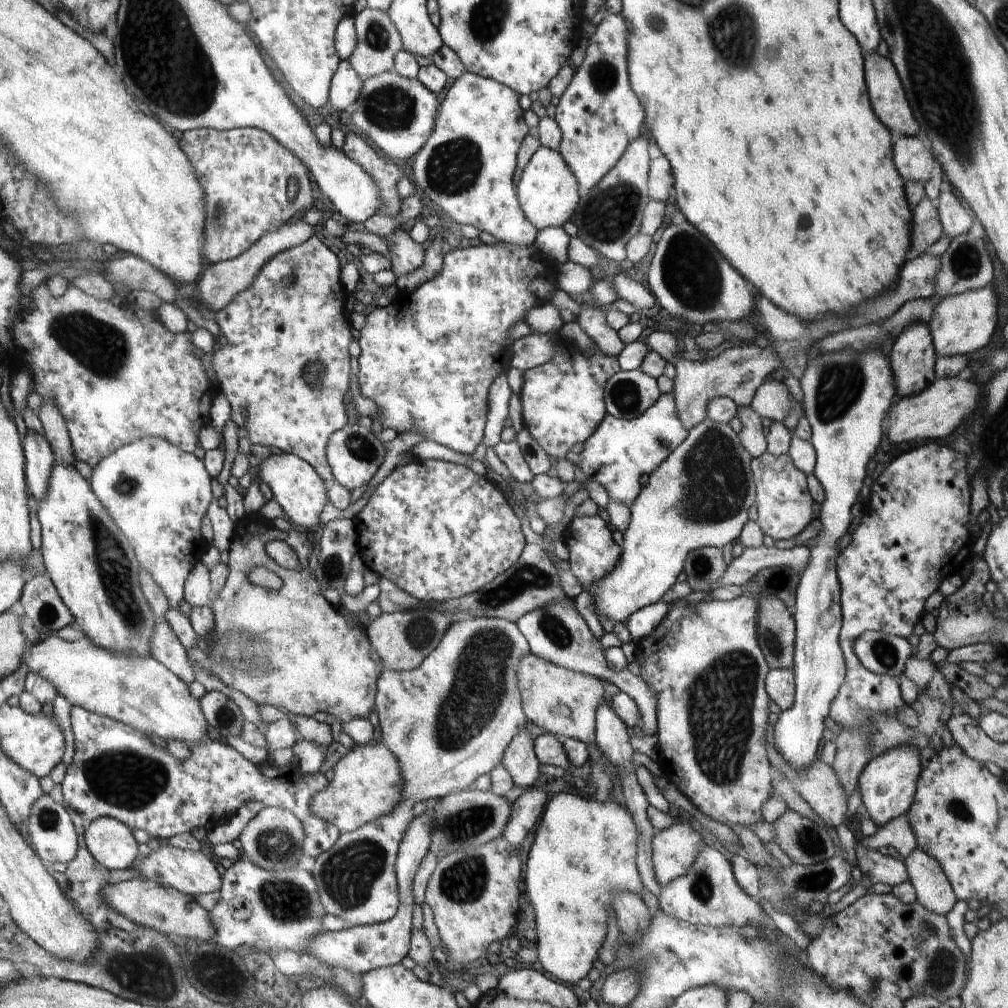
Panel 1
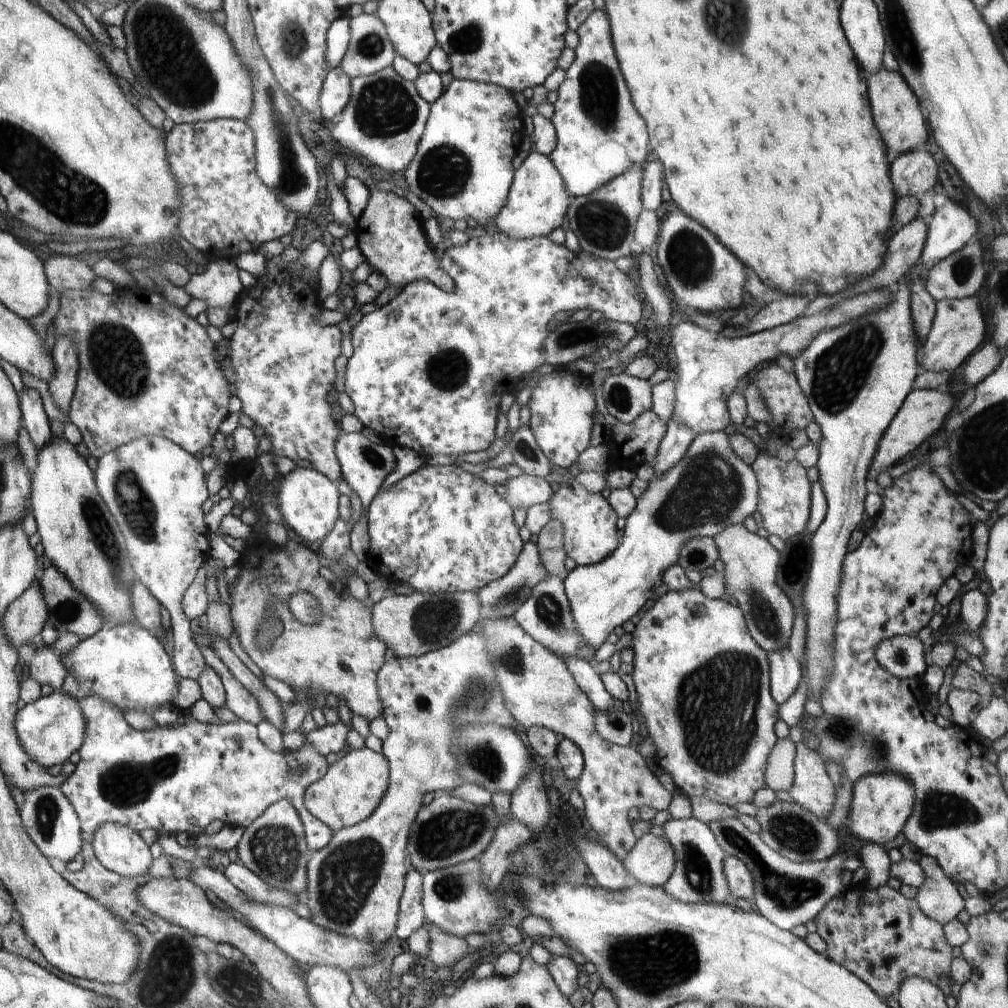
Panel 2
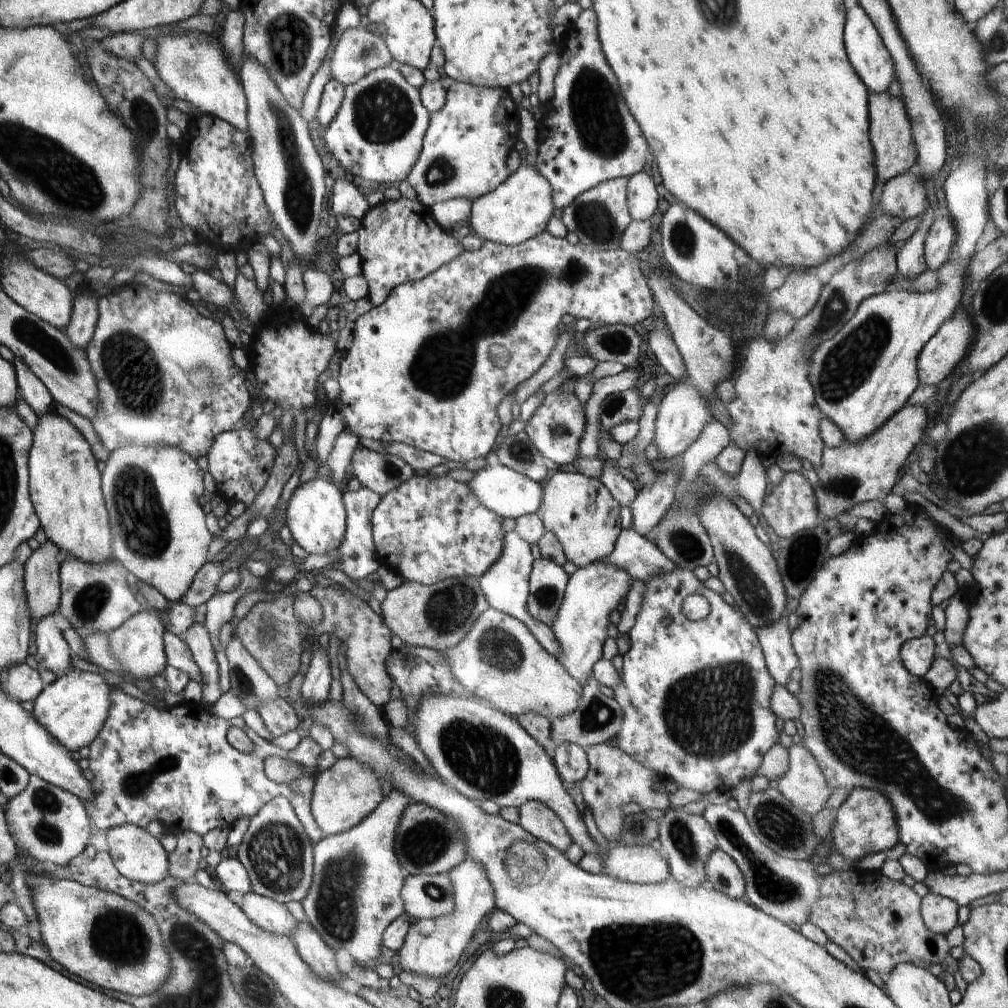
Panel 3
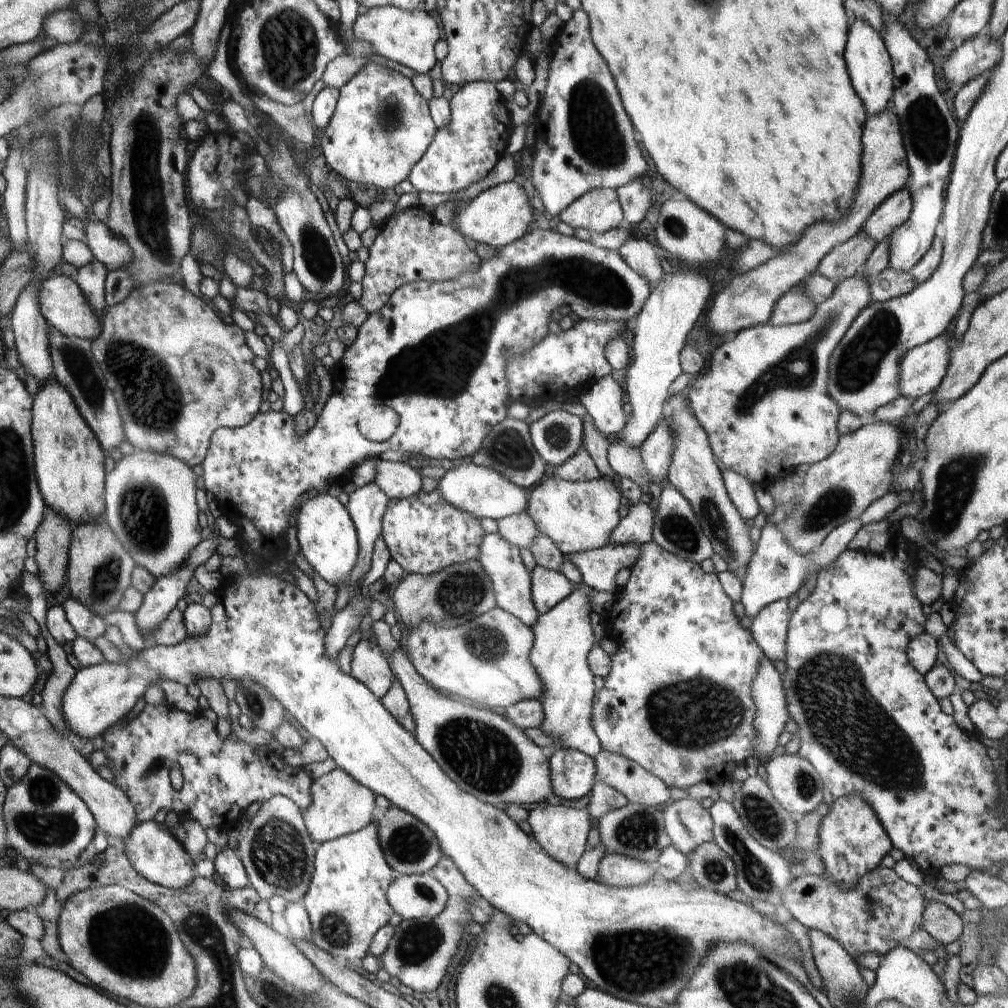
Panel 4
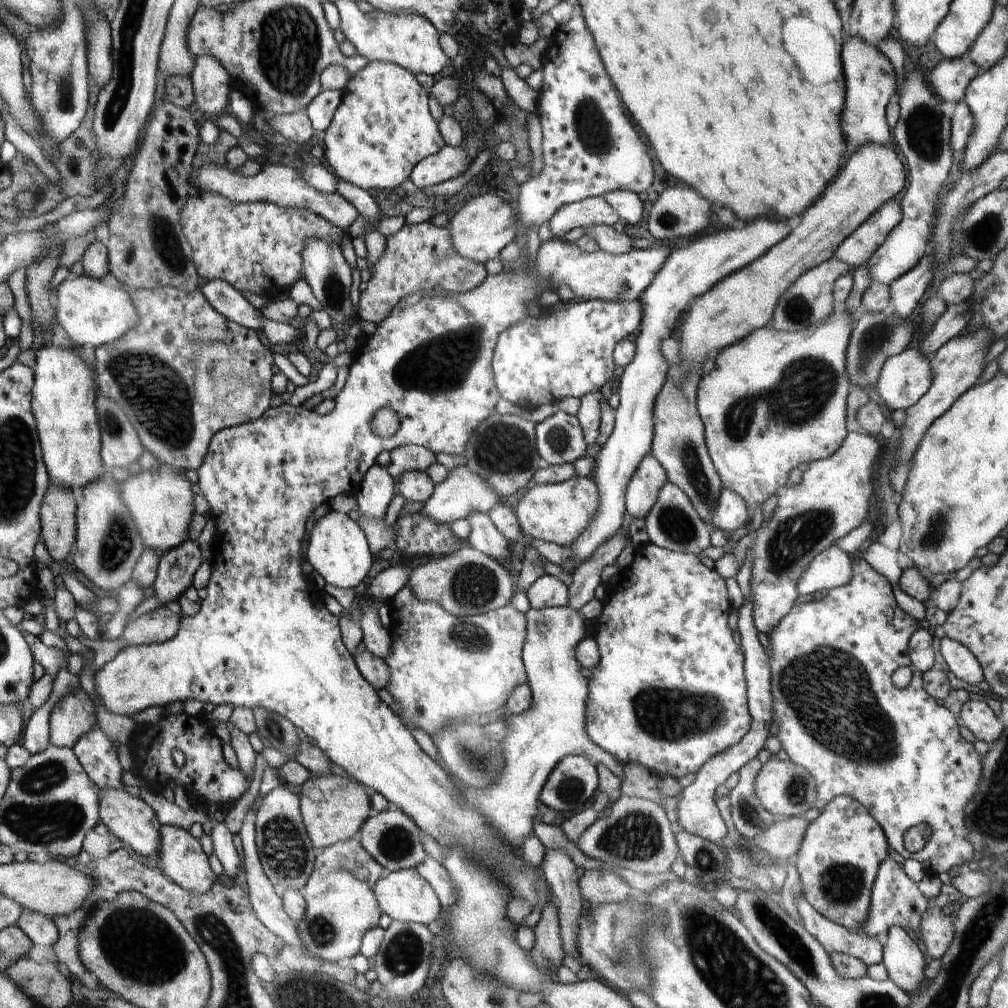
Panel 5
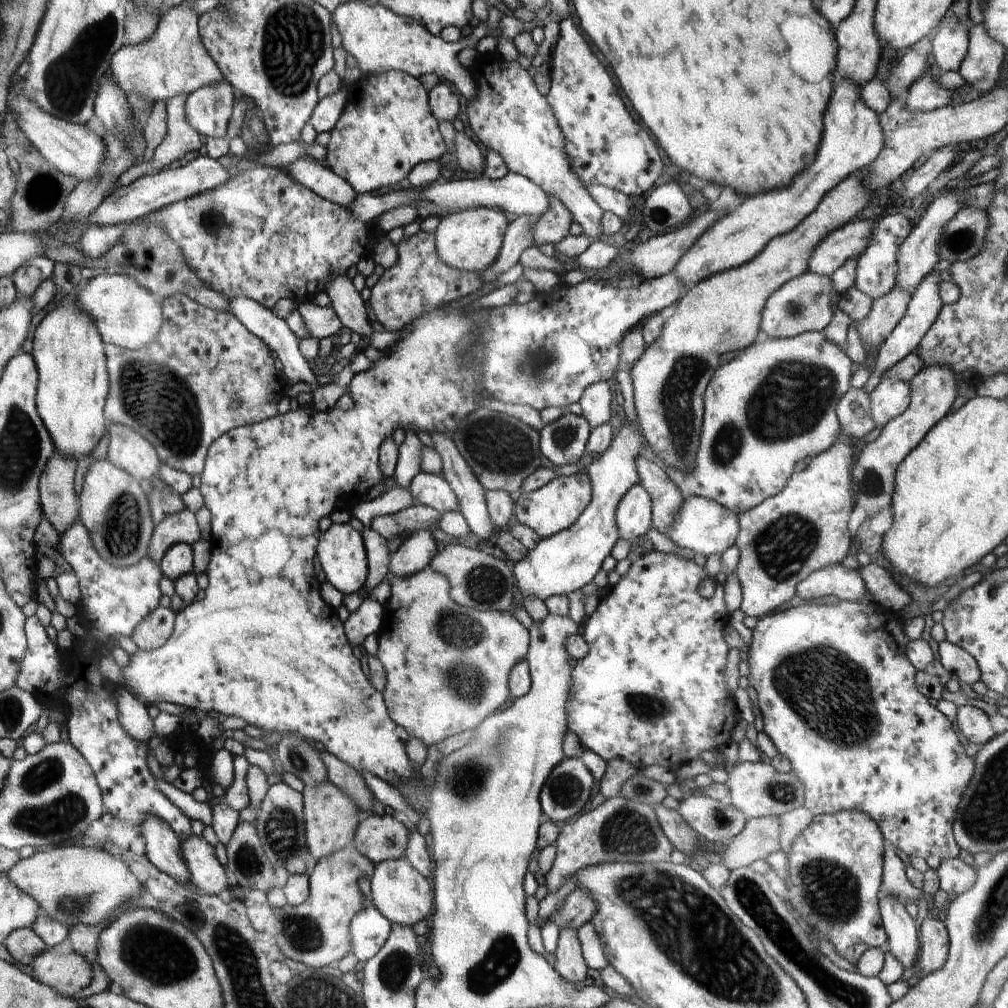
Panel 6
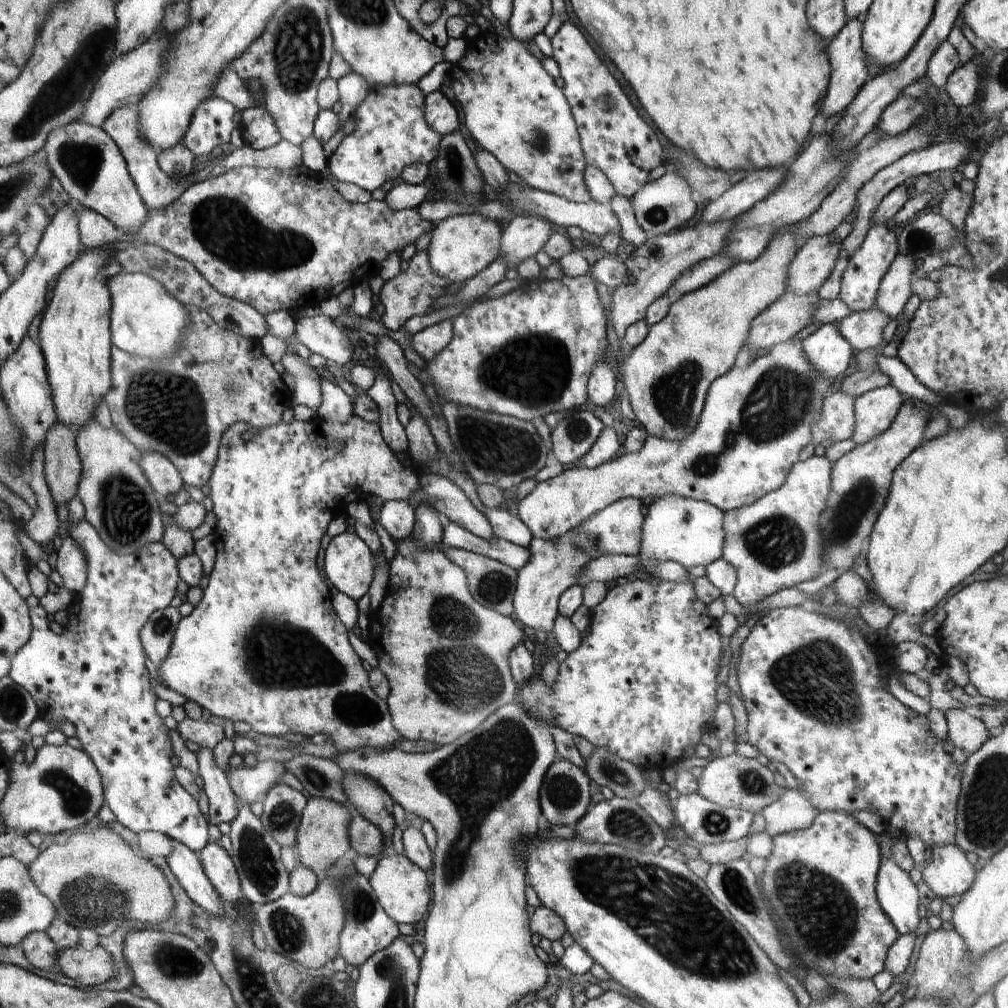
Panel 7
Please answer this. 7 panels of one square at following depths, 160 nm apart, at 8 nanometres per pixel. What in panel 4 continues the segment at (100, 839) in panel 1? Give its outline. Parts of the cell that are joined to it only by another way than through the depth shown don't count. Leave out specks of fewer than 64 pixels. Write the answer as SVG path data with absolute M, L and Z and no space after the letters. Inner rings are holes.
M154 820L138 823L129 834L120 842L125 848L125 855L133 863L133 867L150 882L178 890L188 886L196 876L195 865L190 860L184 847L176 842L171 830L166 828L166 823L156 823Z

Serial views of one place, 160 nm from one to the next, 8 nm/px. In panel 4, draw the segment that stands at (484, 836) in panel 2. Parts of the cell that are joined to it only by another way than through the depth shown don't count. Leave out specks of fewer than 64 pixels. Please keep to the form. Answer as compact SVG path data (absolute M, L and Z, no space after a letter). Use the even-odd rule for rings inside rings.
M392 805L387 810L381 811L377 822L379 843L381 844L389 865L393 867L397 875L419 875L428 873L438 866L444 856L435 838L434 831L426 826L418 817Z

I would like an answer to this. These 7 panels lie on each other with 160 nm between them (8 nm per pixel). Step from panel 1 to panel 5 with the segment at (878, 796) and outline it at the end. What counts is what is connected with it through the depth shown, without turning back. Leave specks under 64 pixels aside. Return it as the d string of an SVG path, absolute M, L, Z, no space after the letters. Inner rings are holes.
M834 797L818 818L809 821L800 850L797 873L805 899L828 920L859 932L870 906L877 870L888 858L889 844L882 827L856 799Z

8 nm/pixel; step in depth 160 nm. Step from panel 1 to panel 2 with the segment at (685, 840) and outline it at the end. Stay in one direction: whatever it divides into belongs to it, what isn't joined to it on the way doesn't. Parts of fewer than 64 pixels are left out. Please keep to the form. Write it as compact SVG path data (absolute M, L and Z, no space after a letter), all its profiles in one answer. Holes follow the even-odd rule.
M648 833L636 841L623 864L638 883L663 887L675 869L675 854L666 839Z

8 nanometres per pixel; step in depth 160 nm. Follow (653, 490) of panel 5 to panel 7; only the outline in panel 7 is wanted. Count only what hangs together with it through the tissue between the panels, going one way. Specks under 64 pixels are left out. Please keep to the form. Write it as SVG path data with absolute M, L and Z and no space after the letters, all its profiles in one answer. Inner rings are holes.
M624 497L599 510L592 515L580 527L576 528L577 538L575 541L579 549L588 551L591 558L600 555L630 555L635 556L641 551L642 527L645 515L642 514L644 502L634 497Z

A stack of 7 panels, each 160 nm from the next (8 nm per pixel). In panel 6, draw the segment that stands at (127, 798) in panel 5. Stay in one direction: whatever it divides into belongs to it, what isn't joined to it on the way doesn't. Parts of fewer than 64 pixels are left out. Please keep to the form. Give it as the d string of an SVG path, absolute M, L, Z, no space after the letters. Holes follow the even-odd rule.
M146 817L139 826L146 842L145 855L158 870L182 883L189 882L189 870L181 855L181 840L164 822L156 817Z

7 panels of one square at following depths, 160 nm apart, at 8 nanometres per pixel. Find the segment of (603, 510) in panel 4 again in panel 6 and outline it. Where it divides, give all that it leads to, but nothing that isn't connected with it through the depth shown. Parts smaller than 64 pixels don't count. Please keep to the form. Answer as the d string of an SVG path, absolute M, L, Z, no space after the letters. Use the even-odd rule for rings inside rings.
M586 471L570 476L558 475L538 490L529 493L521 491L518 501L515 502L514 522L530 527L541 539L547 539L569 529L590 504L591 498L592 483Z

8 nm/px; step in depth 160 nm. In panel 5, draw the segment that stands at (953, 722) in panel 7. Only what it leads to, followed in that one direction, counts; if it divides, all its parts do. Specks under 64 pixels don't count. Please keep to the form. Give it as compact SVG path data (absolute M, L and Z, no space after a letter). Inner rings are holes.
M984 701L961 703L961 712L957 715L960 724L964 724L977 740L994 743L1005 729L990 706Z

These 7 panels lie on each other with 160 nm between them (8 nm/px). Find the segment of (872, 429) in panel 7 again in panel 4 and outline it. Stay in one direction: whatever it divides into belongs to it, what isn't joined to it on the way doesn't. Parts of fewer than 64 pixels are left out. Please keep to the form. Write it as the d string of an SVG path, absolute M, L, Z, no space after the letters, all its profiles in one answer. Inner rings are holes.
M944 332L903 355L899 379L901 396L916 400L937 390L947 372L951 355L950 339L947 335Z

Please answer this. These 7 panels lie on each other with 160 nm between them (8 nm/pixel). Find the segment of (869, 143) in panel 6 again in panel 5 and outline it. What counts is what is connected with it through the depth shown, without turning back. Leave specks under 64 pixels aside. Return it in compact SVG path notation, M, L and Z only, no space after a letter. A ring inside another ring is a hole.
M851 36L842 49L843 77L845 78L845 107L841 127L851 152L866 143L884 144L892 141L891 128L886 122L886 106L897 93L897 76L890 59L874 45L860 37ZM764 217L745 224L742 230L722 230L718 234L704 232L694 240L690 240L686 248L674 248L662 263L650 286L641 294L638 300L641 302L642 318L635 341L635 355L622 368L620 374L621 381L618 386L620 401L614 411L615 425L608 440L593 452L596 463L591 476L599 490L599 509L591 525L570 547L575 552L575 566L567 567L564 571L572 574L580 563L592 556L600 543L618 532L622 526L625 492L642 458L651 452L655 402L669 374L669 364L661 353L661 344L672 334L677 334L677 325L693 301L708 292L716 282L720 282L724 277L744 268L768 252L790 232L793 224L788 221L772 221L770 217Z

